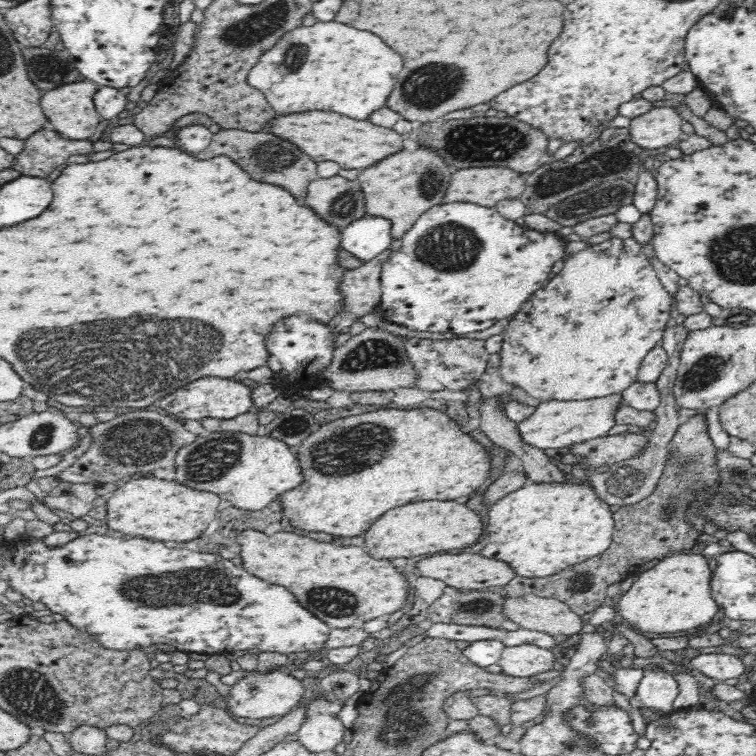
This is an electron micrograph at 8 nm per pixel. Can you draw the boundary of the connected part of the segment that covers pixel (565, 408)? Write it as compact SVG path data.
M621 395L589 400L544 400L534 413L518 422L518 433L527 446L545 451L548 448L570 447L574 443L604 436L618 429L615 425L616 407Z

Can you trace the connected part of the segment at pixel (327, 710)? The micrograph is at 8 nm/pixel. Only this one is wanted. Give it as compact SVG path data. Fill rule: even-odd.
M331 699L312 700L308 716L297 732L299 743L308 751L333 752L346 734L346 727L337 717L341 705Z

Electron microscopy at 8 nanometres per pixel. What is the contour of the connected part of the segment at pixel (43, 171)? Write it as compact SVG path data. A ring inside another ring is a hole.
M48 127L46 130L38 130L38 132L34 132L34 136L26 138L23 149L14 155L12 168L24 176L36 176L44 179L47 178L52 171L58 170L62 164L66 163L66 160L68 160L70 156L91 153L92 145L89 139L70 140L62 138L56 131Z

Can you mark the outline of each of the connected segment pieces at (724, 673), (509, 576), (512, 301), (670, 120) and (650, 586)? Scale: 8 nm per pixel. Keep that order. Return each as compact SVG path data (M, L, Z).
M699 654L691 661L695 673L701 674L712 682L730 680L745 672L745 663L740 657L732 654Z
M442 552L438 556L426 556L422 560L415 562L417 574L420 577L431 578L444 582L446 586L458 590L480 590L480 588L490 588L490 586L506 586L515 577L514 572L510 572L510 566L496 559L478 556L478 553Z
M458 201L450 204L440 204L433 206L418 217L418 220L412 225L412 228L401 238L402 246L398 250L392 251L388 259L381 266L381 287L382 298L375 312L387 321L396 322L408 326L412 330L422 332L454 332L454 334L468 334L468 332L478 332L490 328L498 320L516 314L522 304L526 304L534 292L544 288L550 278L552 266L562 260L565 255L566 242L562 236L553 232L540 232L529 229L527 226L520 226L513 220L506 220L495 207L486 208L484 205L472 204L469 201Z
M654 107L650 112L631 120L629 139L642 150L658 150L687 137L680 127L682 118L677 109Z
M678 553L640 573L631 588L613 602L618 620L645 636L680 635L709 624L719 606L710 591L713 572L708 569L707 558L704 555Z

